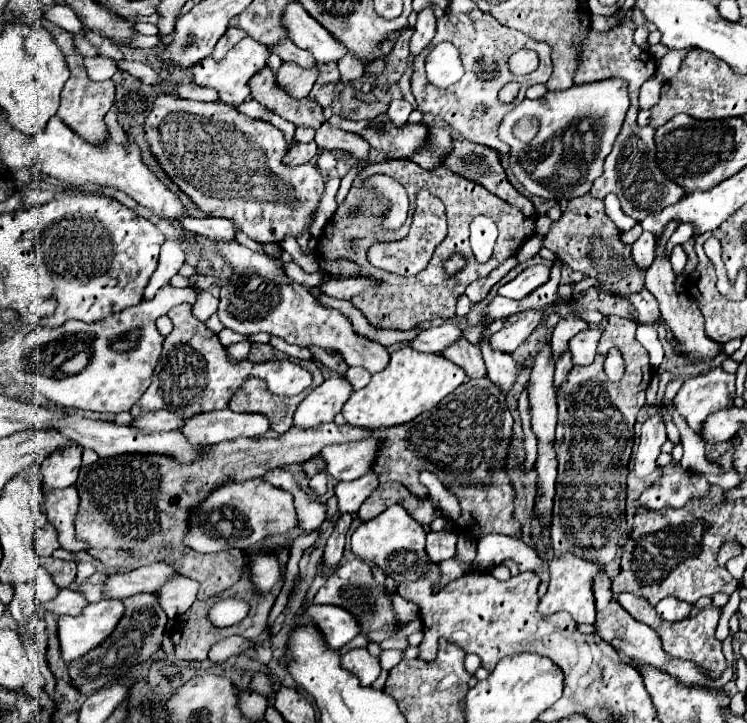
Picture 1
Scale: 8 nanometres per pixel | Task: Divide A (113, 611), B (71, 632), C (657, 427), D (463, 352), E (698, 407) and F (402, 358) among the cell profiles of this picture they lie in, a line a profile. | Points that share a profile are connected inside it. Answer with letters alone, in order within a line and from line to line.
A B
C
D
E
F

